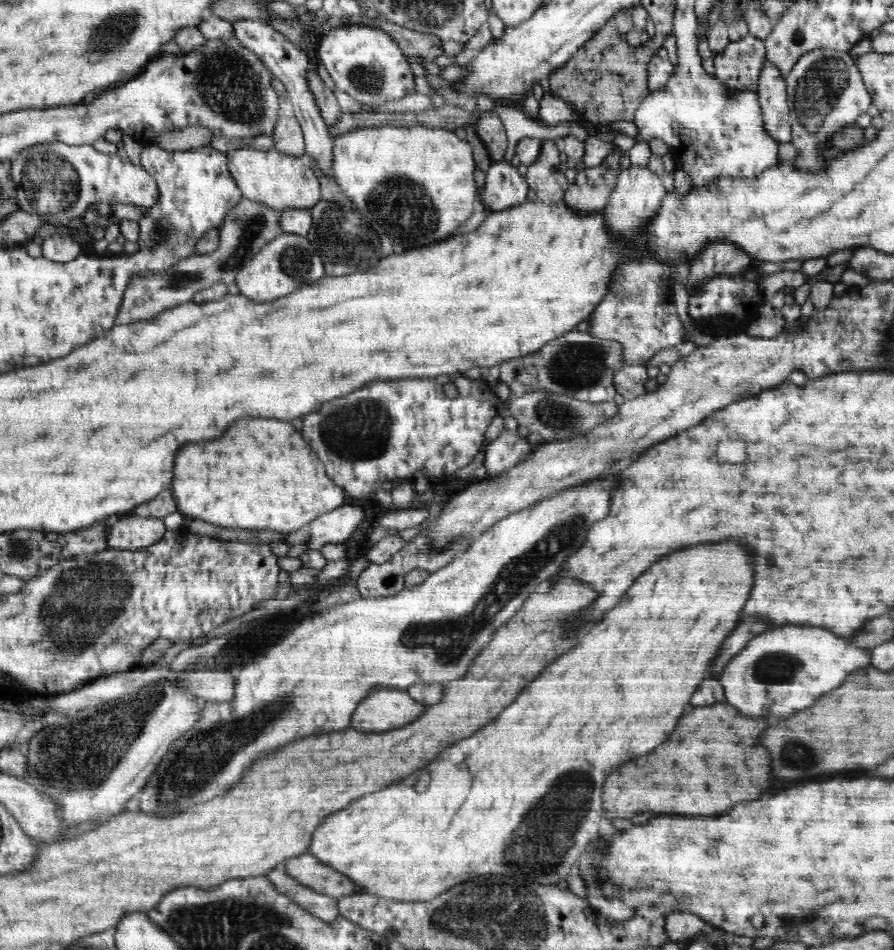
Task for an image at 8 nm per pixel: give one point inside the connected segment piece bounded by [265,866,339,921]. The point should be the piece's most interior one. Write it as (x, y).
(324, 907)

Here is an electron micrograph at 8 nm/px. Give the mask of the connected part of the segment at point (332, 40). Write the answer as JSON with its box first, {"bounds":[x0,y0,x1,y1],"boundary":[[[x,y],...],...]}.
{"bounds":[318,23,416,105],"boundary":[[[348,23],[341,27],[336,27],[322,33],[322,38],[318,46],[318,57],[328,74],[334,79],[337,89],[346,92],[354,100],[362,105],[384,105],[386,102],[404,99],[416,92],[416,82],[414,82],[414,70],[408,63],[408,57],[402,52],[398,43],[380,27],[372,25],[362,25],[362,23]]]}

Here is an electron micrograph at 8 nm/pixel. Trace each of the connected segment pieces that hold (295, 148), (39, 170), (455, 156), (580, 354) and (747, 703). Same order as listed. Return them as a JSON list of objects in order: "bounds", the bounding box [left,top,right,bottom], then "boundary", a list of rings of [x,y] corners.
[{"bounds":[272,116,305,157],"boundary":[[[280,116],[272,138],[275,143],[273,150],[298,157],[302,157],[305,155],[304,134],[302,128],[300,127],[299,120],[295,116]]]},{"bounds":[10,142,158,248],"boundary":[[[65,142],[30,145],[16,154],[10,164],[10,180],[15,186],[17,210],[36,215],[46,228],[58,228],[61,236],[74,238],[82,248],[93,244],[90,224],[86,224],[84,211],[94,203],[120,203],[139,207],[154,205],[158,186],[141,166],[122,162],[124,155],[104,154],[92,145],[66,145]]]},{"bounds":[332,123,478,250],"boundary":[[[409,123],[406,127],[396,126],[378,126],[373,128],[360,128],[354,132],[346,132],[346,134],[338,135],[334,139],[333,145],[334,164],[332,164],[332,179],[336,181],[339,188],[344,191],[344,194],[350,198],[353,205],[358,209],[362,218],[366,220],[367,224],[379,235],[386,235],[394,244],[402,246],[405,250],[415,249],[420,247],[429,247],[435,245],[438,240],[442,242],[444,238],[448,238],[462,222],[466,222],[474,212],[474,202],[478,190],[476,182],[474,181],[474,170],[476,167],[476,160],[473,156],[473,150],[466,140],[460,140],[454,132],[427,128],[413,123]]]},{"bounds":[500,332,625,403],"boundary":[[[567,332],[550,340],[546,346],[522,357],[511,357],[500,364],[500,382],[510,387],[511,394],[522,396],[538,391],[568,395],[592,403],[610,402],[617,393],[614,387],[616,370],[625,364],[619,358],[619,344],[598,340],[586,332]]]},{"bounds":[719,626,871,716],"boundary":[[[782,626],[770,628],[759,636],[751,639],[736,656],[727,661],[719,676],[725,699],[735,710],[748,716],[758,716],[758,700],[760,700],[760,716],[788,716],[794,710],[808,708],[814,704],[816,696],[822,696],[845,682],[844,678],[860,672],[860,668],[871,664],[871,650],[858,650],[850,646],[850,642],[838,637],[834,632],[822,628],[798,628],[798,626]]]}]

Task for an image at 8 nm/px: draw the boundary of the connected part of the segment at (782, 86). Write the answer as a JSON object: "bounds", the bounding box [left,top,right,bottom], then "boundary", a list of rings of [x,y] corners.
{"bounds":[757,58,793,144],"boundary":[[[767,58],[764,59],[759,72],[757,92],[764,118],[764,129],[778,144],[790,143],[793,129],[790,108],[787,104],[786,81],[782,74],[771,66]]]}

